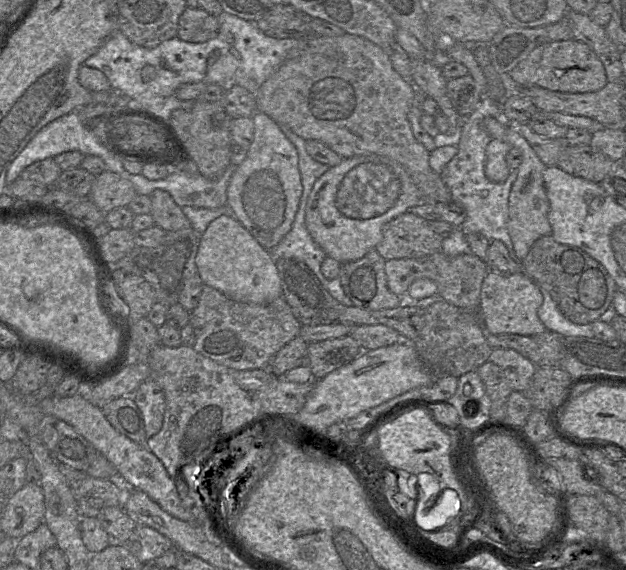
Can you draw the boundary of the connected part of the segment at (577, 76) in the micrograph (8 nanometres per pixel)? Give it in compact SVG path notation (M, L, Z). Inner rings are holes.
M576 39L554 41L537 46L509 74L520 86L539 86L565 93L595 92L608 83L599 56L587 44Z

